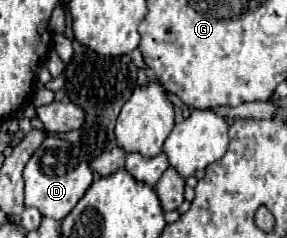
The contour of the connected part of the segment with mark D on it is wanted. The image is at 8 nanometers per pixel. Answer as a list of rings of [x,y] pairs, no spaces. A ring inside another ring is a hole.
[[[47,136],[45,142],[35,150],[31,160],[27,162],[23,170],[23,182],[25,206],[37,208],[47,218],[63,220],[91,186],[93,172],[87,164],[87,158],[81,156],[81,152],[75,146],[57,136]]]

